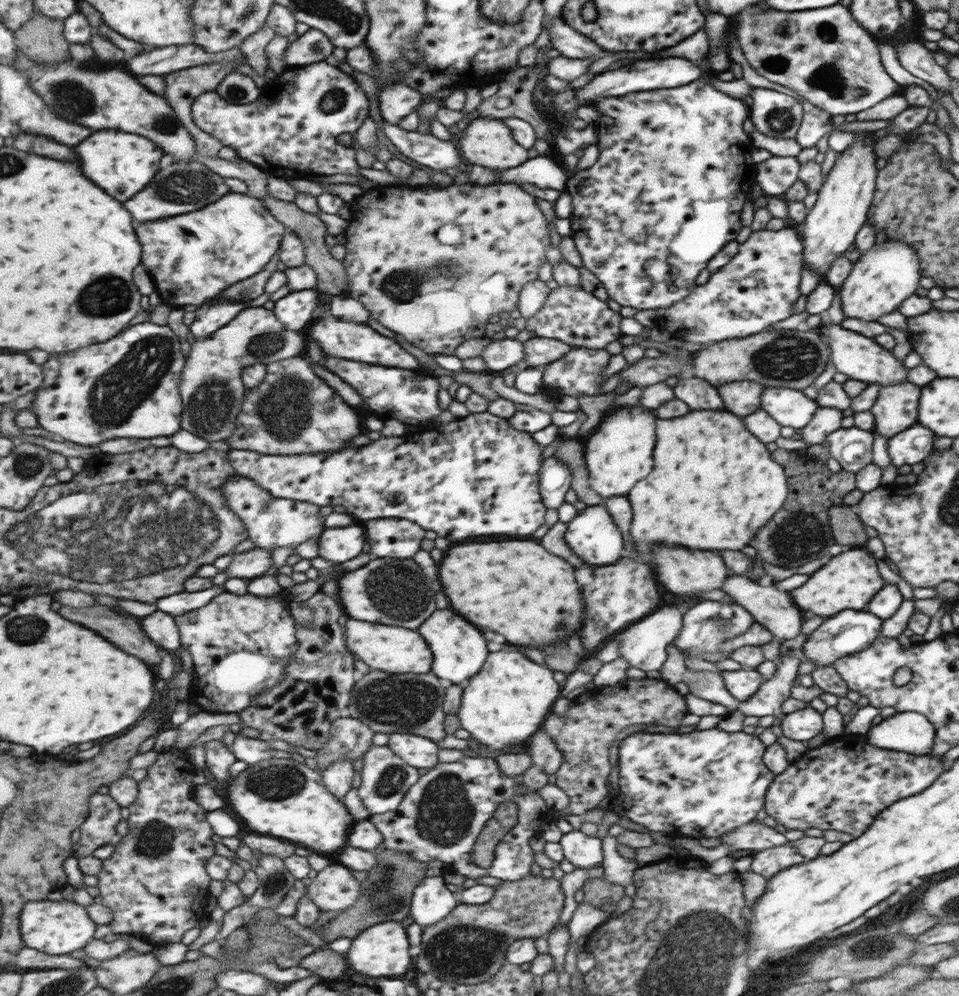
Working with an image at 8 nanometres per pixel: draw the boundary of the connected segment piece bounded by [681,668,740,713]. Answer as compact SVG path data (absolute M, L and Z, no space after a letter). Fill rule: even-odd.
M686 668L681 677L681 683L686 685L689 694L701 700L721 704L728 710L728 713L736 710L740 703L740 701L727 692L719 673L695 671Z

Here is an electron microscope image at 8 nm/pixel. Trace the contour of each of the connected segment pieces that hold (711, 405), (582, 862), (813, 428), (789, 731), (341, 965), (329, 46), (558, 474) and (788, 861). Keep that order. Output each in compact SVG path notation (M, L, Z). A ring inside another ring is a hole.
M687 378L675 384L673 396L685 402L691 410L719 410L721 400L711 384L699 378Z
M572 830L562 834L558 844L565 860L574 867L590 869L601 866L602 848L598 838Z
M817 407L812 419L797 431L801 432L801 440L810 445L823 442L825 436L837 430L841 422L841 411L831 407Z
M801 708L784 714L779 722L778 733L790 740L805 742L821 732L821 716L813 708Z
M332 949L316 951L303 959L300 966L323 980L339 980L349 968L346 955Z
M311 29L291 43L285 54L285 62L290 68L302 67L311 63L326 61L333 57L335 46L321 30Z
M547 458L542 464L541 486L539 494L543 506L547 509L557 509L564 503L564 496L570 489L571 474L563 462L557 458Z
M785 842L781 846L756 851L752 858L751 870L767 879L773 877L775 872L782 871L783 868L789 868L799 862L807 862L803 856L799 856L789 842Z

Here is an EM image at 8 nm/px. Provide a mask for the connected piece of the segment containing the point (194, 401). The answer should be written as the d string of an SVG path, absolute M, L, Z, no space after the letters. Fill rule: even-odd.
M247 307L237 315L227 326L217 330L213 336L207 339L194 338L191 344L190 353L186 358L186 368L182 372L182 381L179 385L180 393L183 396L184 408L182 412L182 429L208 440L226 441L233 436L238 429L238 416L243 408L243 400L246 400L248 388L242 379L243 371L255 364L279 362L293 357L303 356L301 350L305 350L307 342L301 334L301 330L287 330L283 322L272 310L263 307Z

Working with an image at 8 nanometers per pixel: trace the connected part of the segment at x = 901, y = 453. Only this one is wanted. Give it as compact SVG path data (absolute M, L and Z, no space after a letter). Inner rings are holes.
M916 422L909 429L886 439L886 451L891 464L896 468L903 464L921 464L926 455L936 447L933 444L933 436L930 430Z

